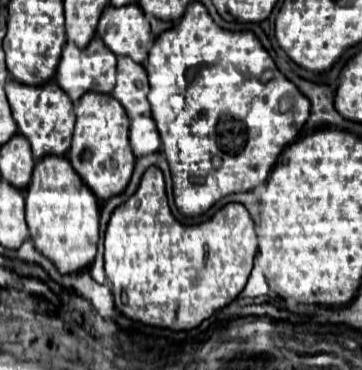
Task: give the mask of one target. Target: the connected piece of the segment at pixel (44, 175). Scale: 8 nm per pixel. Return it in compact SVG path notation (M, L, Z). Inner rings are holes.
M47 156L39 160L27 188L25 216L35 248L49 258L61 274L85 270L93 264L99 240L99 204L67 158Z

